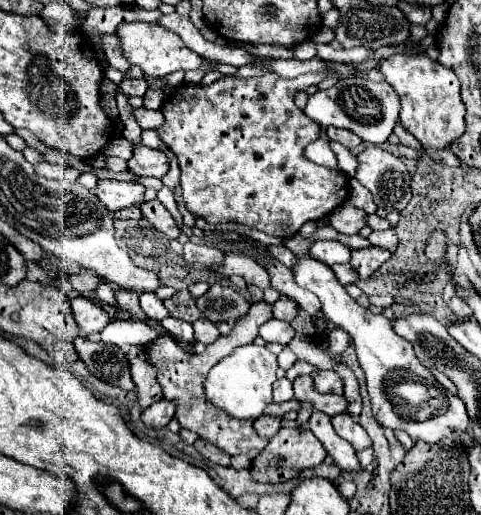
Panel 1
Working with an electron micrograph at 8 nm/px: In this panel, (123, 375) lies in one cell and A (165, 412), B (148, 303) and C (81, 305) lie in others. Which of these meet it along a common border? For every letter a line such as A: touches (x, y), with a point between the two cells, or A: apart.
A: apart
B: apart
C: touches (89, 335)

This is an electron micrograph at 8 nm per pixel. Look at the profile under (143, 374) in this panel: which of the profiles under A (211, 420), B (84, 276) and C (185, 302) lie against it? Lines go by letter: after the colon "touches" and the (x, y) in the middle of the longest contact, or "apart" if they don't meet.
A: touches (155, 370)
B: apart
C: apart

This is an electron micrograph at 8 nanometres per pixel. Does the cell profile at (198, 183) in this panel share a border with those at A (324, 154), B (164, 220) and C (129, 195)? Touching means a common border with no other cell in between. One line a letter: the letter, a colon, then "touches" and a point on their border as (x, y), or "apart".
A: touches (312, 160)
B: apart
C: apart

